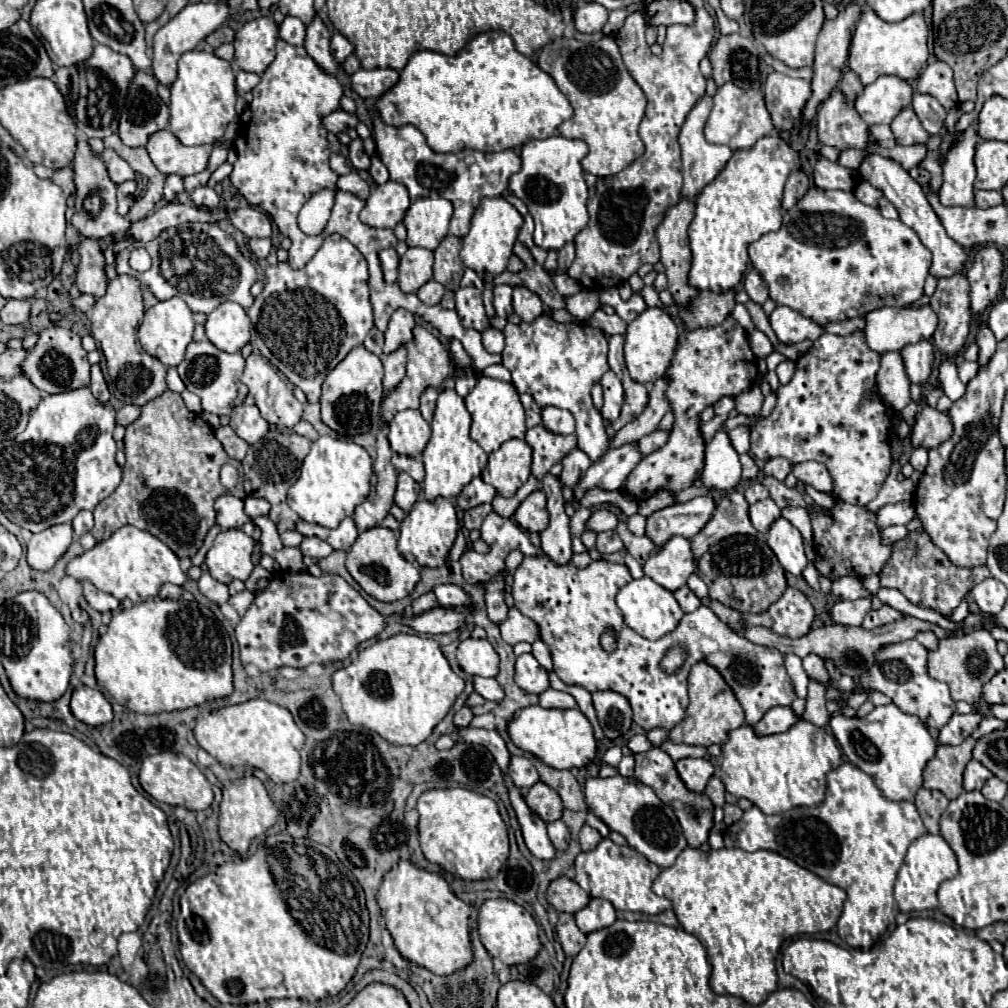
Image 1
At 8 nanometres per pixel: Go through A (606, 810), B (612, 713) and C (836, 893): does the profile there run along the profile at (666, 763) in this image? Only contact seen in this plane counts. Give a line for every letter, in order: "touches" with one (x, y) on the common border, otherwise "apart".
A: touches (666, 804)
B: apart
C: touches (695, 847)

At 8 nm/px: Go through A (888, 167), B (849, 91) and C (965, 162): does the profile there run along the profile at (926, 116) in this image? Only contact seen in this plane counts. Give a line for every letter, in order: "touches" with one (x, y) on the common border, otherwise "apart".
A: apart
B: apart
C: apart

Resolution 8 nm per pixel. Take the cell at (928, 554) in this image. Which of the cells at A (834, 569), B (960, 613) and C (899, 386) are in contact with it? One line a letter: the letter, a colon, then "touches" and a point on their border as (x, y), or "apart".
A: touches (887, 560)
B: touches (959, 603)
C: apart

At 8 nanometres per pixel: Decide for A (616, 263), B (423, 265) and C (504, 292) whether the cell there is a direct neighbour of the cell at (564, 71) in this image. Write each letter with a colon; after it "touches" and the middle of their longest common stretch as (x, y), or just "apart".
A: touches (644, 111)
B: apart
C: apart

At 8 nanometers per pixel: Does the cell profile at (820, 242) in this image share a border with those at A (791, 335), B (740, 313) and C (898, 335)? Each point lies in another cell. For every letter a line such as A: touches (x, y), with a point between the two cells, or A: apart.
A: touches (801, 314)
B: apart
C: touches (886, 306)

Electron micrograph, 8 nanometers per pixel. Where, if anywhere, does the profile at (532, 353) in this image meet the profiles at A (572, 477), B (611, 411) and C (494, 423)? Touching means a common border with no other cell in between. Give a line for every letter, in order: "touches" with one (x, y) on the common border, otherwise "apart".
A: touches (585, 453)
B: touches (602, 417)
C: touches (515, 388)

